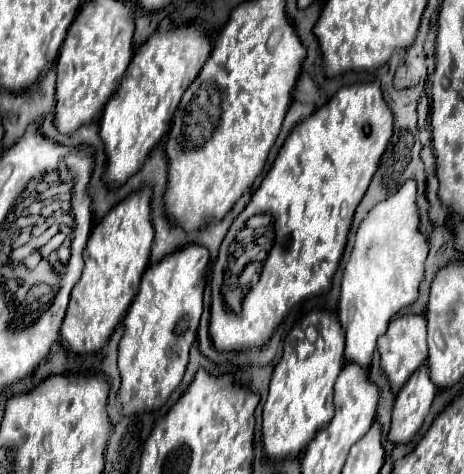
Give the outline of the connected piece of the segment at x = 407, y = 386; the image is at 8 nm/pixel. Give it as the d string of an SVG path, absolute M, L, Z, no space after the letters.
M424 363L414 371L414 375L404 383L400 389L394 413L392 413L392 427L390 427L390 441L392 443L408 443L420 431L432 399L436 395L436 387L430 381L428 365Z

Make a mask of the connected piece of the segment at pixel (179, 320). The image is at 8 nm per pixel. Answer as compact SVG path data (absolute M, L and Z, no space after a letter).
M186 245L176 249L174 253L160 259L156 265L150 265L140 281L140 289L136 299L132 301L126 317L124 317L124 337L118 347L118 369L122 375L120 383L120 409L122 415L132 415L140 411L160 409L170 393L178 387L184 377L188 365L188 351L196 341L198 321L202 315L202 295L206 287L206 269L210 263L210 255L202 245Z

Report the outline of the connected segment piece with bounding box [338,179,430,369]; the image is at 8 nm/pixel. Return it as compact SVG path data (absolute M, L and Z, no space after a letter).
M408 179L394 195L378 203L360 223L350 259L342 273L338 319L346 329L346 359L368 369L376 341L384 335L390 319L418 299L428 255L428 237L420 231L416 205L416 181Z

